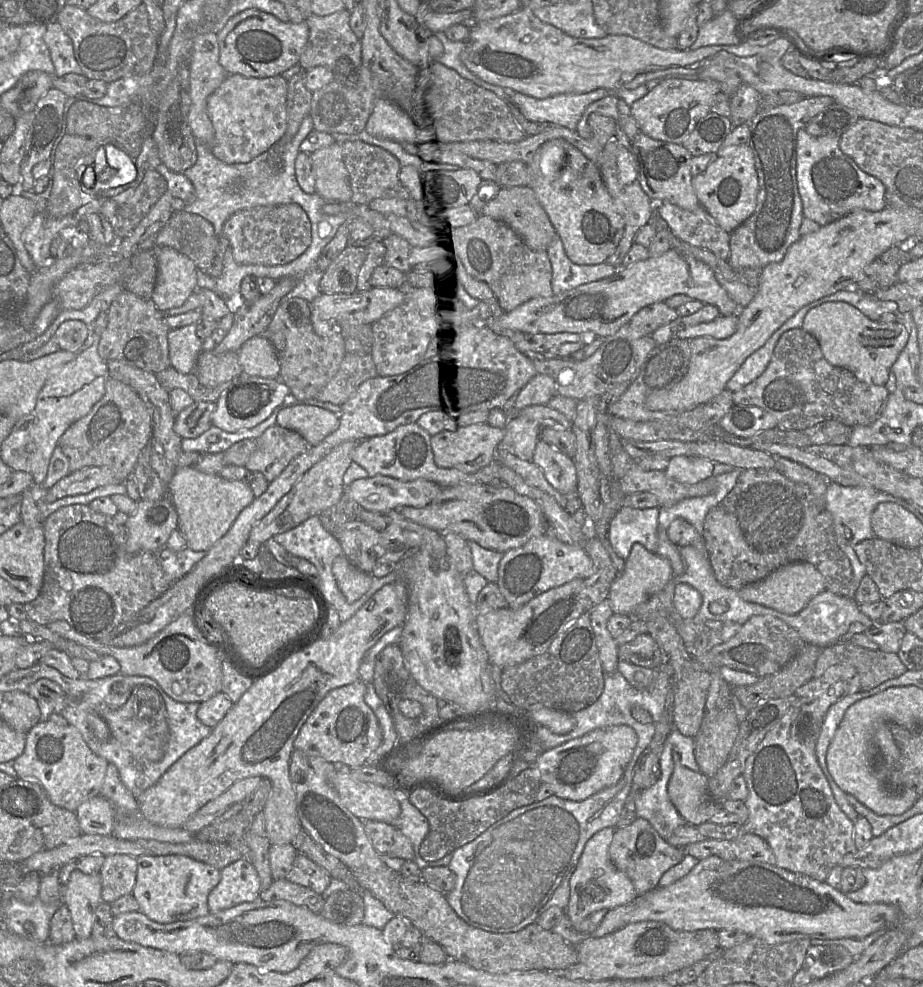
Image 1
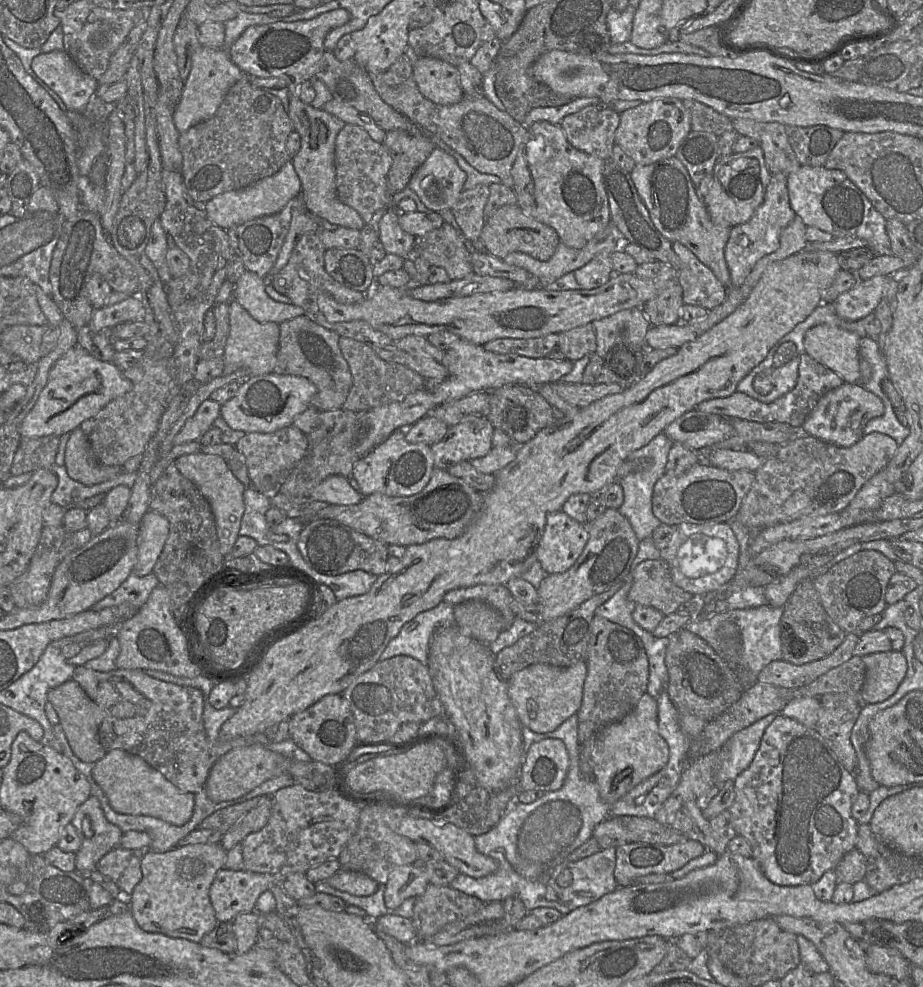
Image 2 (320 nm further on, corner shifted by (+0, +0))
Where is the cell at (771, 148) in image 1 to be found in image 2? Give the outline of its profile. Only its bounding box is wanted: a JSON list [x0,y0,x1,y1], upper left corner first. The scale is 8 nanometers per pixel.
[724,173,796,287]

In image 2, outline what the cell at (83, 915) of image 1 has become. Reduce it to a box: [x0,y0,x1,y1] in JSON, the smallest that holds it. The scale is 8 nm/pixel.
[71,795,123,876]

